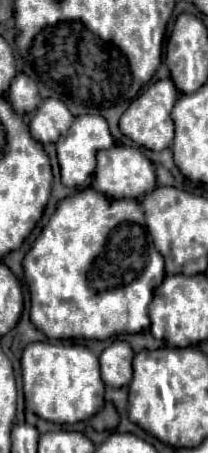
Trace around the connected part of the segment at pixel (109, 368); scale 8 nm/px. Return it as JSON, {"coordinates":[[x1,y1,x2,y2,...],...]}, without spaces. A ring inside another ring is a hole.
{"coordinates":[[113,342,109,348,105,348,103,354,99,356,103,382,113,388,127,386,133,376,131,360,133,360,133,350,127,342]]}

